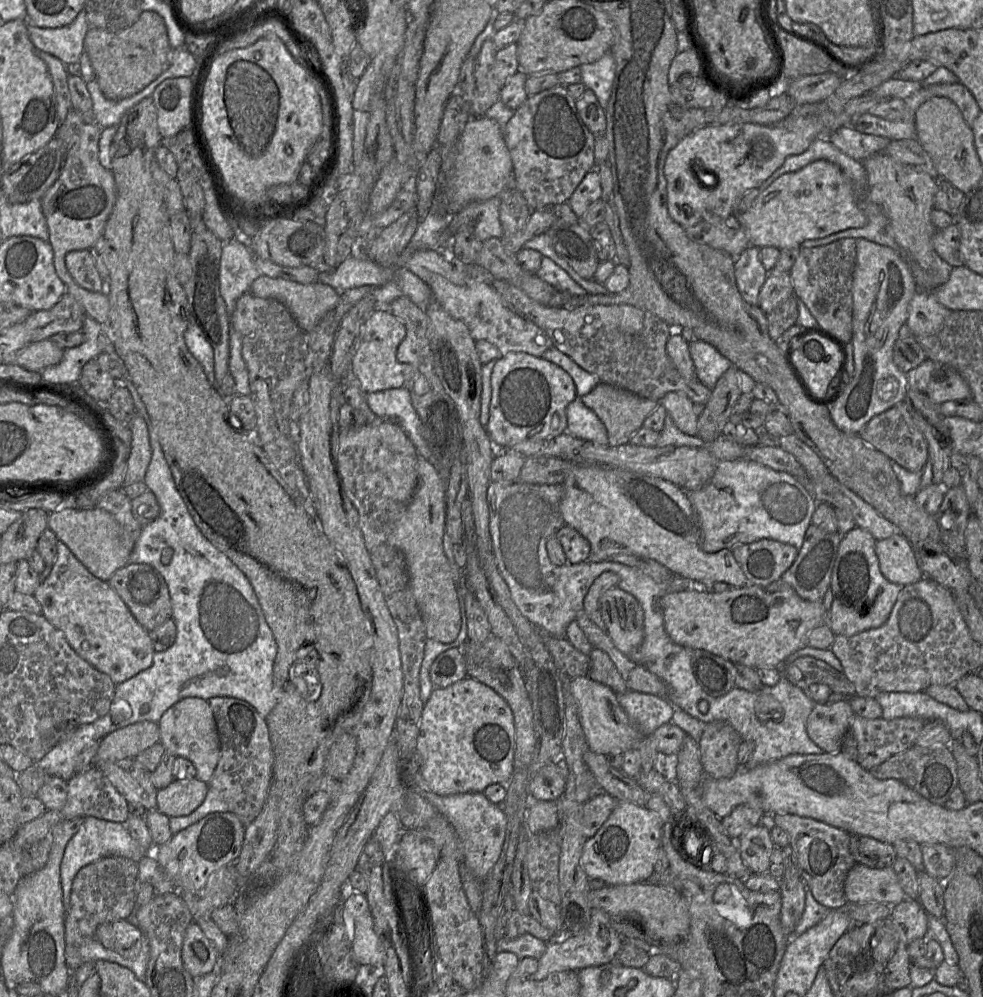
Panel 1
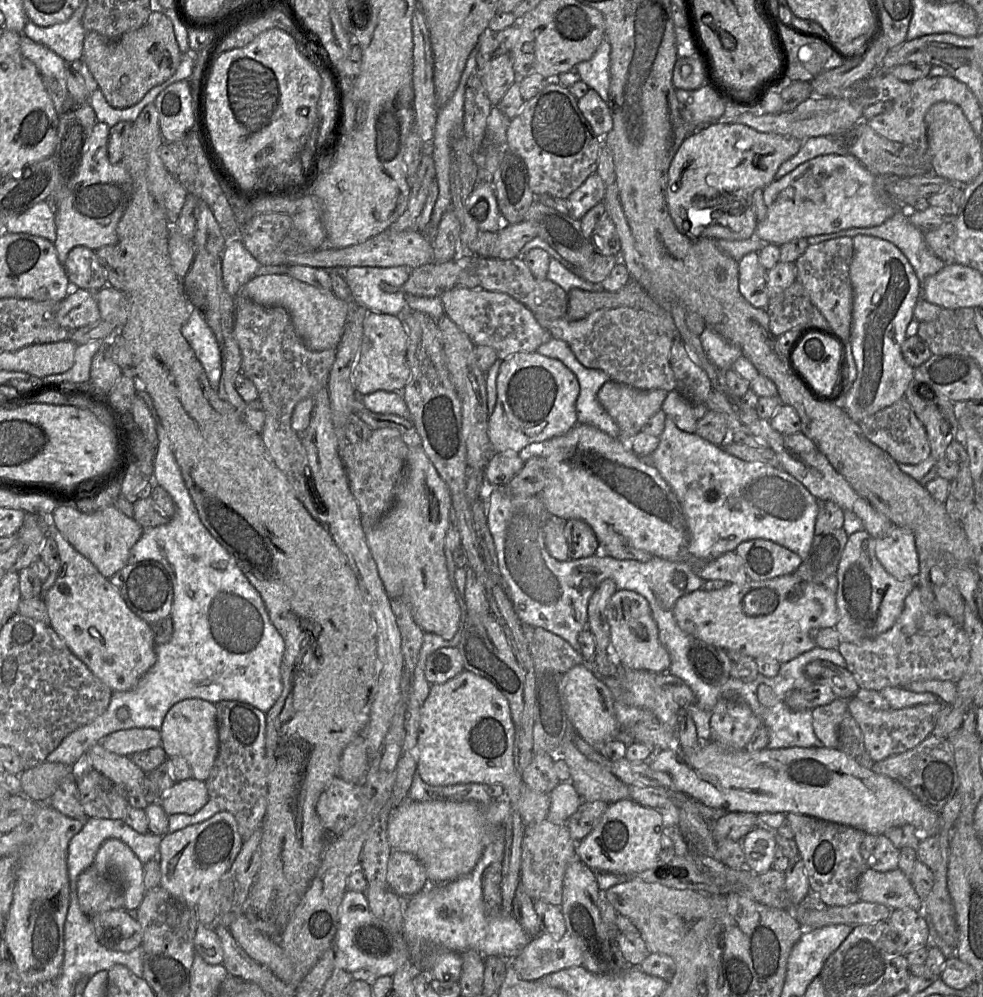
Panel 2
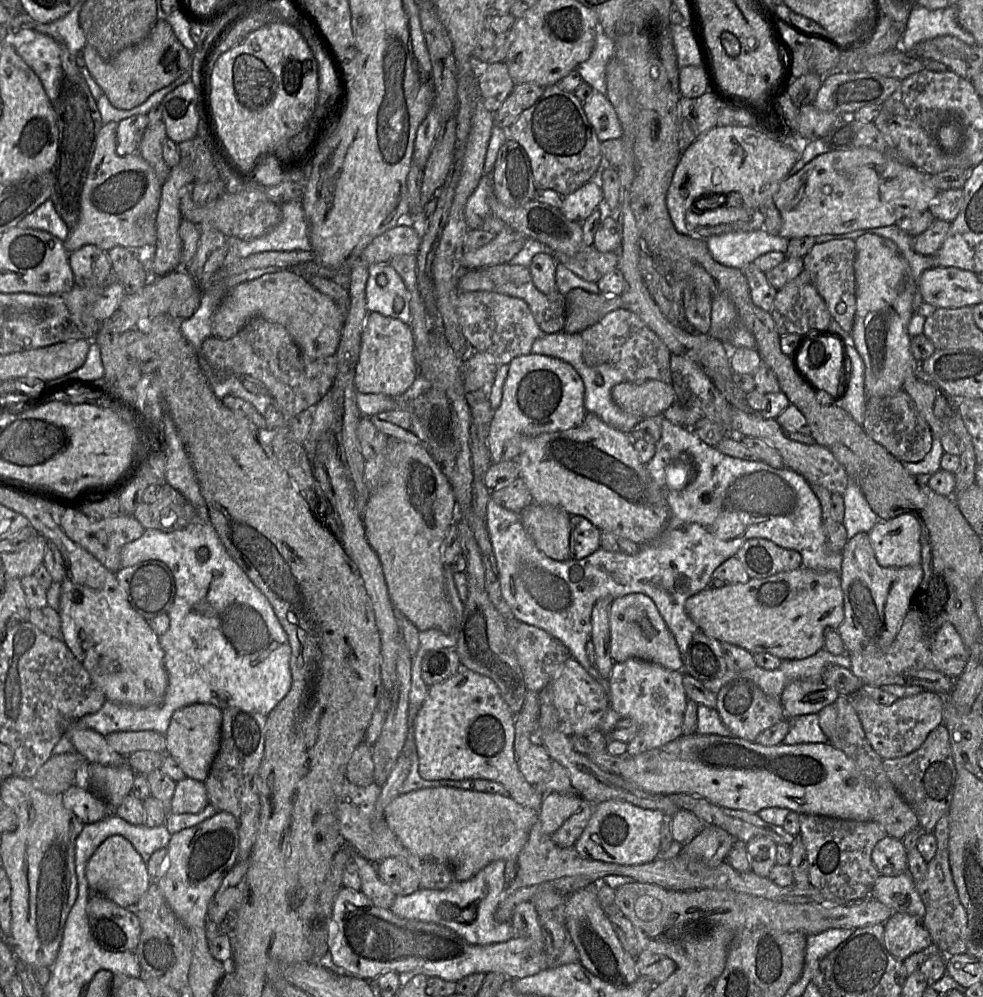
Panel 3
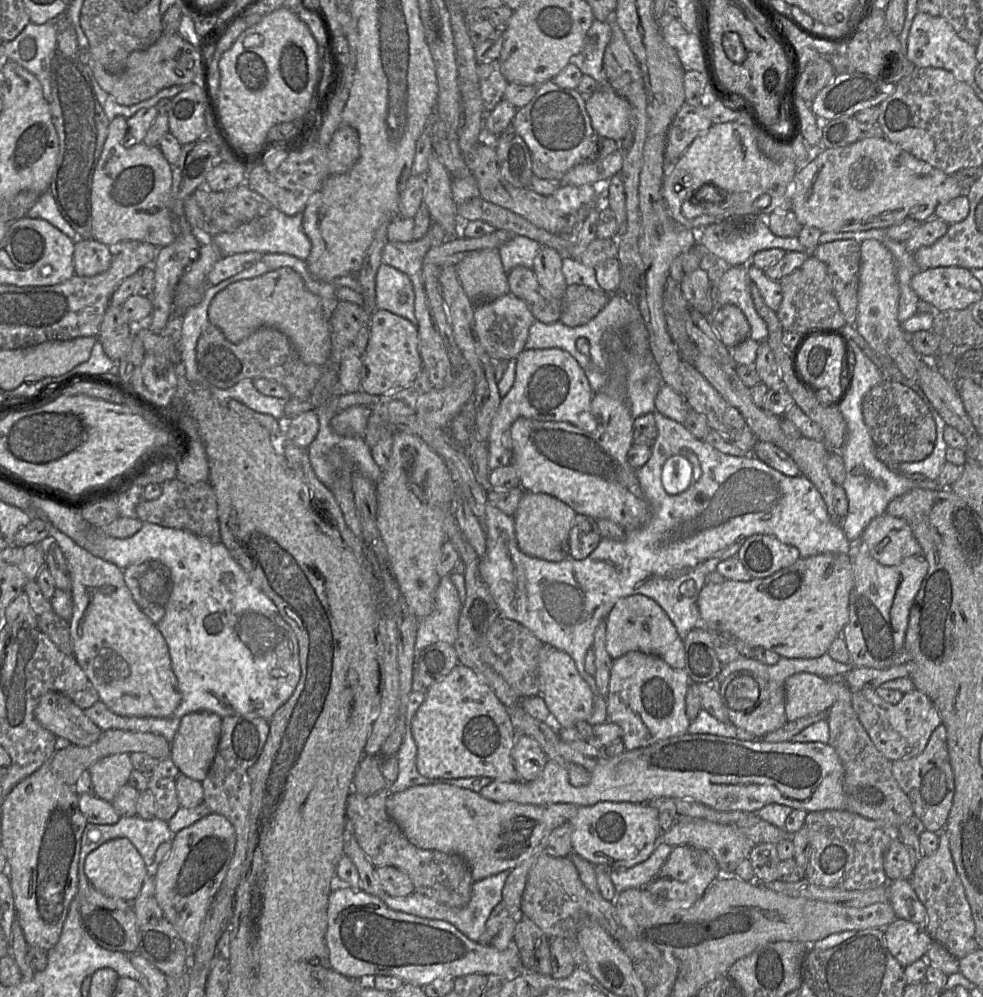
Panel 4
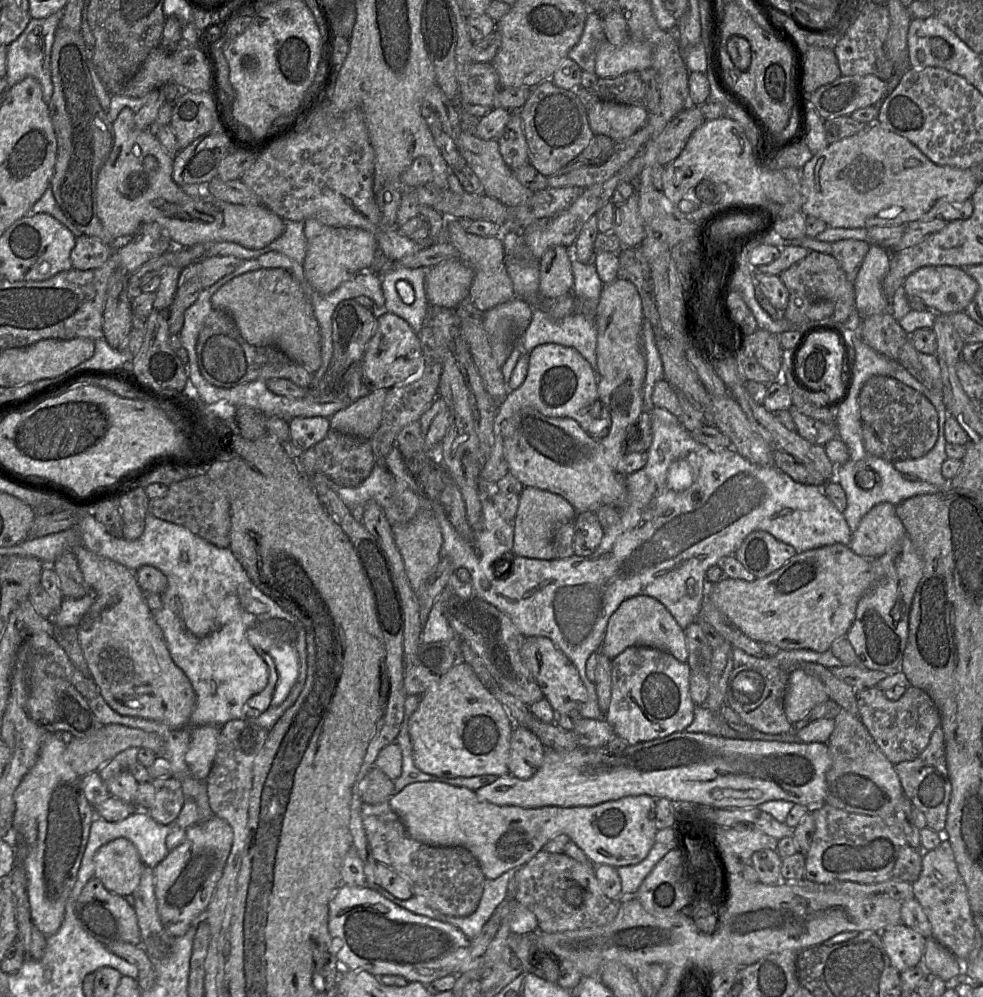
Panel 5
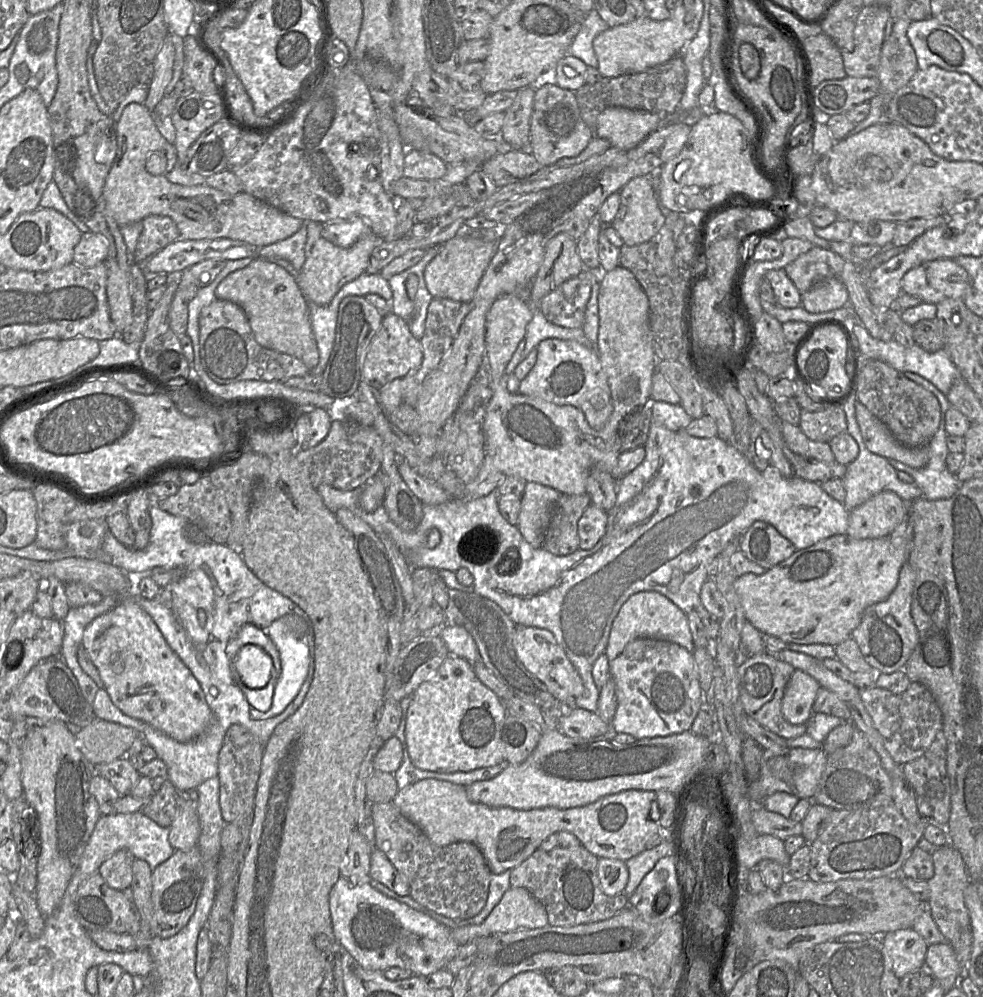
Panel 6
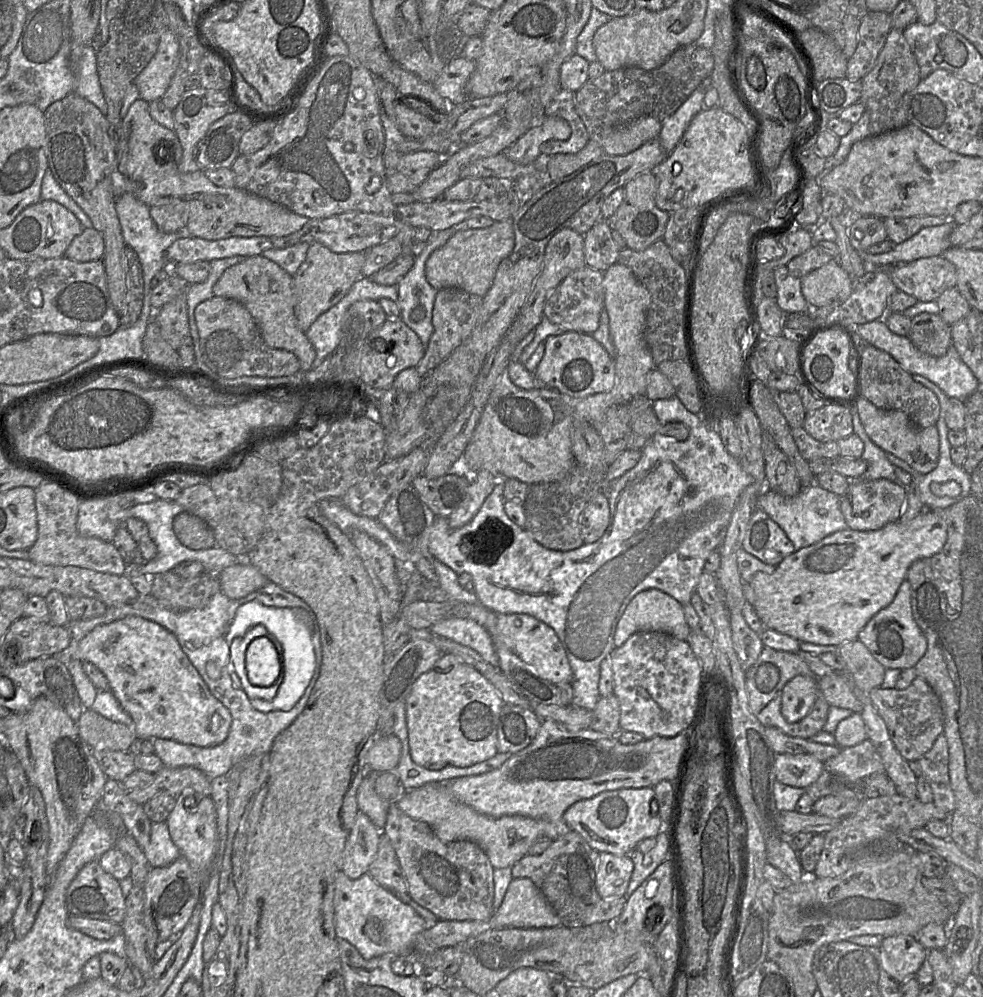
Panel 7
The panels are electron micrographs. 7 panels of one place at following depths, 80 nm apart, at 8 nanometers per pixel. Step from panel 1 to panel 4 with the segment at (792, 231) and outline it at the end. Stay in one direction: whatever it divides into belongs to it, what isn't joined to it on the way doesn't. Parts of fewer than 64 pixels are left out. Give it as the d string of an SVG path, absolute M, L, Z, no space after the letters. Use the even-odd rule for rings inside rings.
M873 137L839 148L823 149L814 160L799 168L792 181L791 210L802 226L815 227L821 232L886 229L906 219L923 223L933 218L939 204L961 195L965 195L965 190L953 175L917 159L885 137Z

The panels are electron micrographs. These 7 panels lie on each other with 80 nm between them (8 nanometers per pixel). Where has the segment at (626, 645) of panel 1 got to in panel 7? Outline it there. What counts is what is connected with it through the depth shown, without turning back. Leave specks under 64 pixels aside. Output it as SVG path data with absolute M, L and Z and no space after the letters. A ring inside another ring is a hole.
M651 588L636 594L626 606L616 626L614 647L621 647L631 635L640 631L661 632L687 641L691 629L686 622L683 605L661 590Z

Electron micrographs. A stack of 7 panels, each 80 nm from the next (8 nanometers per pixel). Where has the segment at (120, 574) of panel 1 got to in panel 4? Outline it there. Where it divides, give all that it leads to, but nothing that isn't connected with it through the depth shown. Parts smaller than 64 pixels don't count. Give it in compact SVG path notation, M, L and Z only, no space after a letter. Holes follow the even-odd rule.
M150 560L123 569L125 583L141 610L154 606L165 607L173 588L167 566Z

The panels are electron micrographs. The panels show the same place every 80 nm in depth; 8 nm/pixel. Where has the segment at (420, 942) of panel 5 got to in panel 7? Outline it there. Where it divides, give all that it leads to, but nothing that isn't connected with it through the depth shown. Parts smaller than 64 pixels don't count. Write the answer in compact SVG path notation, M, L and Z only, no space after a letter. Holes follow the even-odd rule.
M339 870L334 882L333 906L336 937L352 944L364 959L386 953L423 957L436 951L417 941L417 935L427 928L425 919L389 889L378 884L369 873L350 879Z

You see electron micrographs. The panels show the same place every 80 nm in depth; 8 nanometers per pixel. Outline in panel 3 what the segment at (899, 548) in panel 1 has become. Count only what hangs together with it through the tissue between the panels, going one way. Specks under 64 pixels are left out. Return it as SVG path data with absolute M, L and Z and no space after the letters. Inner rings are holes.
M904 514L887 521L878 521L868 533L877 563L883 568L900 568L920 564L920 525L918 520Z

